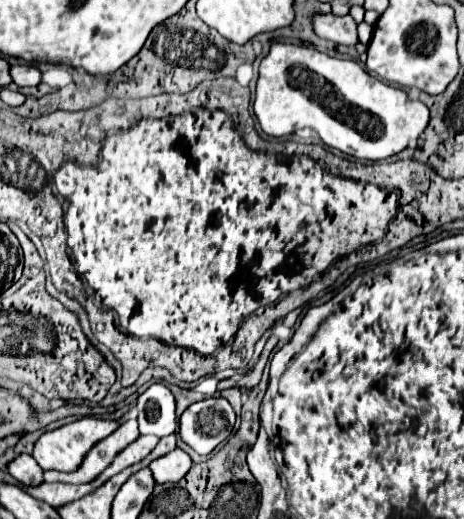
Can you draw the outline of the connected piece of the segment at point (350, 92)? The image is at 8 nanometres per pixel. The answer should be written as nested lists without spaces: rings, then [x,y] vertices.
[[[273,44],[269,54],[261,60],[253,110],[263,132],[269,136],[281,138],[311,128],[327,146],[361,160],[385,160],[403,152],[419,140],[429,124],[429,108],[423,102],[411,100],[401,88],[389,86],[371,76],[359,62],[333,58],[315,48],[295,44]]]

